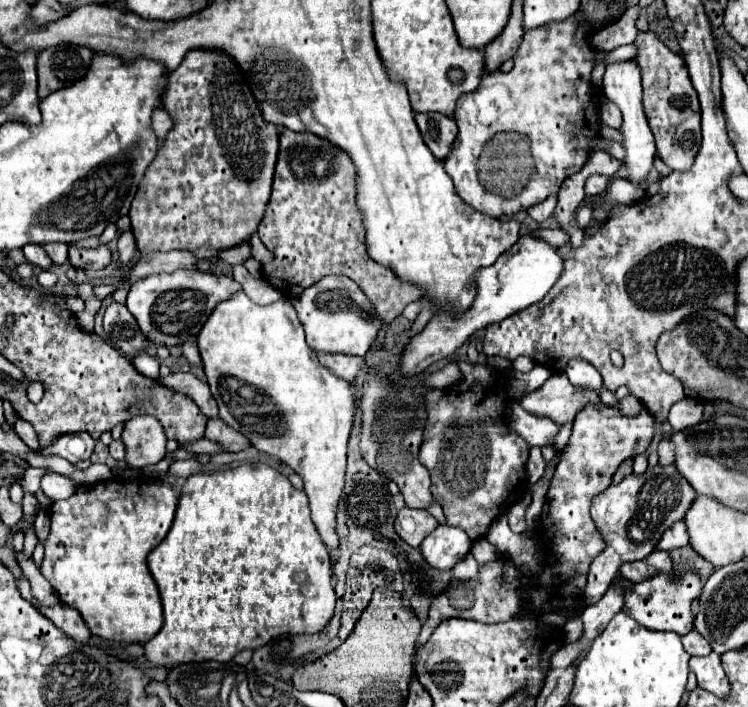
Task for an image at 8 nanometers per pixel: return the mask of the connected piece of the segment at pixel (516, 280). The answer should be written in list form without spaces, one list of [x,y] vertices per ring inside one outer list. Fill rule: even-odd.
[[[525,233],[517,239],[513,247],[503,251],[499,259],[483,267],[477,273],[477,299],[473,301],[471,309],[465,311],[459,319],[451,319],[449,311],[445,309],[441,315],[435,315],[427,327],[411,339],[411,343],[405,347],[401,371],[403,375],[411,377],[415,373],[425,371],[431,363],[449,357],[455,349],[459,349],[471,335],[479,335],[485,331],[485,327],[507,319],[513,313],[519,313],[527,309],[533,303],[539,303],[545,293],[557,283],[557,279],[563,273],[563,257],[559,255],[559,249],[549,245],[545,239],[535,237],[533,233]]]

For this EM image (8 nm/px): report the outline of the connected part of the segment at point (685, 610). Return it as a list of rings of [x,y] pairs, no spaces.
[[[659,573],[643,583],[635,583],[625,591],[623,611],[651,631],[673,631],[673,633],[685,635],[687,631],[693,629],[691,601],[701,595],[701,589],[703,585],[695,573],[685,573],[683,579]]]

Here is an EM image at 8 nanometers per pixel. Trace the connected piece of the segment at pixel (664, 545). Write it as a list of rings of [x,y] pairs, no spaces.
[[[677,521],[671,529],[667,529],[659,541],[659,547],[655,547],[657,551],[671,551],[671,549],[681,549],[689,543],[689,535],[685,531],[685,523]]]

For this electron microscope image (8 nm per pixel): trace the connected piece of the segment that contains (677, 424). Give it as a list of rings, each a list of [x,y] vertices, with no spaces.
[[[687,397],[681,399],[679,403],[675,403],[667,417],[667,421],[671,423],[671,427],[675,431],[697,425],[701,419],[703,419],[703,405],[697,399],[687,399]]]

